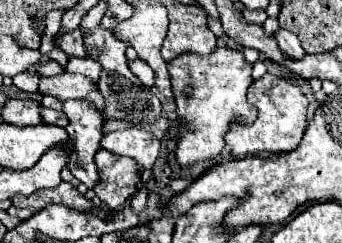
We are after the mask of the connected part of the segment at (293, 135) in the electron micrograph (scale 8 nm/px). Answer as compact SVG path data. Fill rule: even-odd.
M265 73L261 79L253 81L249 87L249 101L257 107L257 119L251 125L237 125L233 123L231 129L225 135L227 149L233 157L249 157L259 153L283 153L293 151L303 137L303 131L307 127L307 97L301 93L301 89L277 75Z

